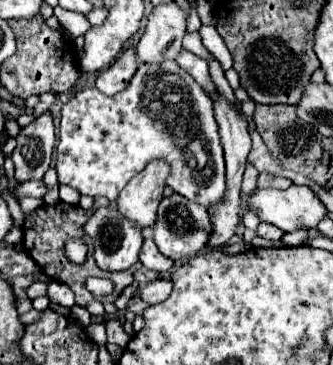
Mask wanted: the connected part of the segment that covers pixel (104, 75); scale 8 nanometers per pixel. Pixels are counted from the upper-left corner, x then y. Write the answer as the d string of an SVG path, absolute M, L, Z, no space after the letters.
M131 48L131 50L123 52L123 56L121 56L115 64L111 64L107 70L99 72L99 76L97 76L97 80L95 80L95 86L97 86L103 94L113 96L113 94L121 92L121 90L129 84L129 80L133 78L135 70L137 70L135 50Z

